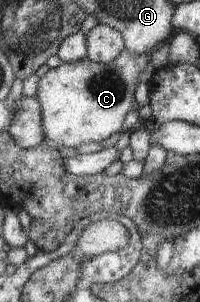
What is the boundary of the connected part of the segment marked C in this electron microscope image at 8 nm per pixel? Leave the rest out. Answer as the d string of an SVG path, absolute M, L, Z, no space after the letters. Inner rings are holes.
M125 49L117 60L108 64L85 58L50 68L40 79L35 95L41 103L45 140L76 148L82 147L82 143L110 141L115 133L124 133L122 125L126 125L126 115L134 110L134 101L138 101L135 91L140 83L139 76L150 61L150 54L134 55Z

